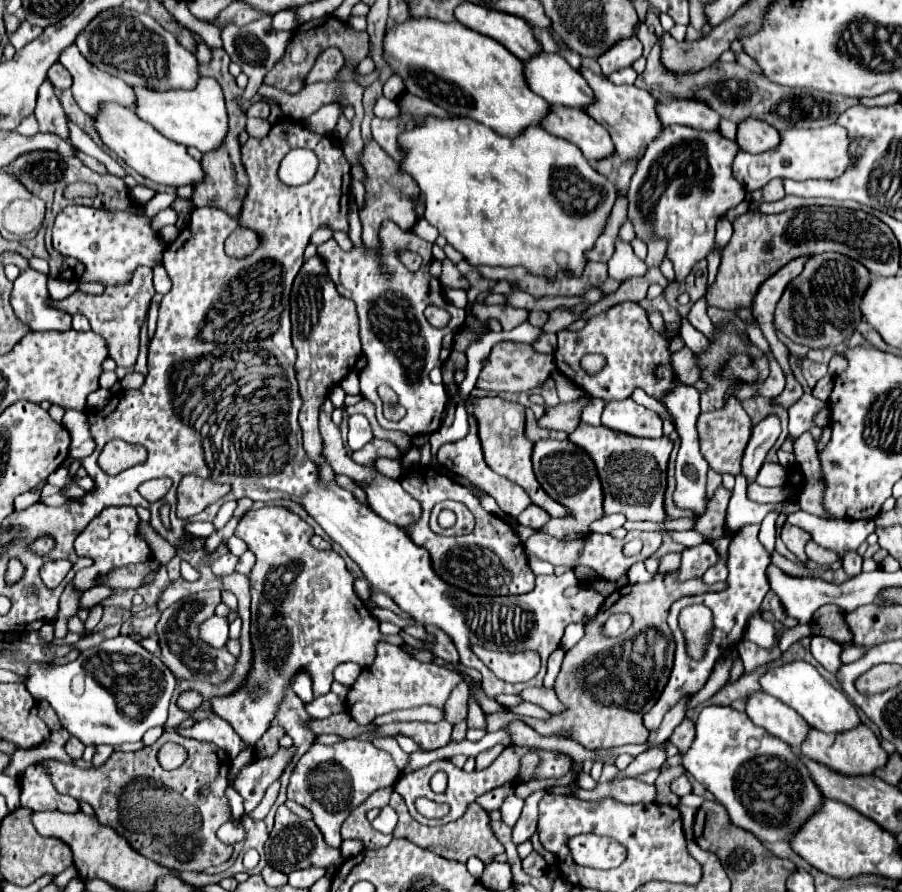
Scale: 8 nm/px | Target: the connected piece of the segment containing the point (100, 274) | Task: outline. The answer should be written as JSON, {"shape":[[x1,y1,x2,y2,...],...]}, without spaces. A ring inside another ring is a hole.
{"shape":[[158,194,144,206,144,214,104,212,78,204,68,206,56,216,52,228,54,248,60,254,72,256,86,266,84,274,80,276,80,282,100,282,104,286,126,284,138,266,154,268,156,264,160,264,164,246,160,246,158,234,152,230,150,222,160,206,170,206,174,200,176,194]]}

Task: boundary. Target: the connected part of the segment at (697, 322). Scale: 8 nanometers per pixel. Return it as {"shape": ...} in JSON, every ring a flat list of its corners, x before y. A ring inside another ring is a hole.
{"shape":[[702,298,700,302,696,302,696,304,692,306,690,314,688,314,688,322,690,322,696,330,700,330,706,338,712,338,712,336,714,336,714,324,712,324,712,320,708,318,706,308,708,308,708,304,706,304,704,298]]}

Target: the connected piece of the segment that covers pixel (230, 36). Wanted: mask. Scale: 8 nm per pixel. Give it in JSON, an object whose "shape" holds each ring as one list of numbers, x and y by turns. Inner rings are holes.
{"shape":[[266,16,266,18,254,20,254,22,246,24,246,26,236,26,236,24,228,22,228,24,222,28,222,32,220,32,224,50,228,52,228,56,232,58,232,62,240,64,242,70,244,70,244,74,248,74,248,78,250,78,250,80,248,80,248,86,244,88,240,106,242,106,244,102,250,102,250,98,258,92,258,88,260,88,260,84,262,84,262,80,264,80,264,74,274,68,276,60,280,60,280,54,284,54,284,48,288,46,288,40,290,40,290,36,292,36,290,32,272,32,272,30,268,28,270,20,272,20,272,18]]}

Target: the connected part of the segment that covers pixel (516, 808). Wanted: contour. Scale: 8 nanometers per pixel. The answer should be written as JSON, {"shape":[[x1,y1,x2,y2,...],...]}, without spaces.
{"shape":[[510,794,504,798,502,806,500,806,500,812,502,812,502,822,508,824,508,826,514,826,516,820,520,818,520,812,522,812,522,806,524,806,524,800,518,798,516,794]]}

